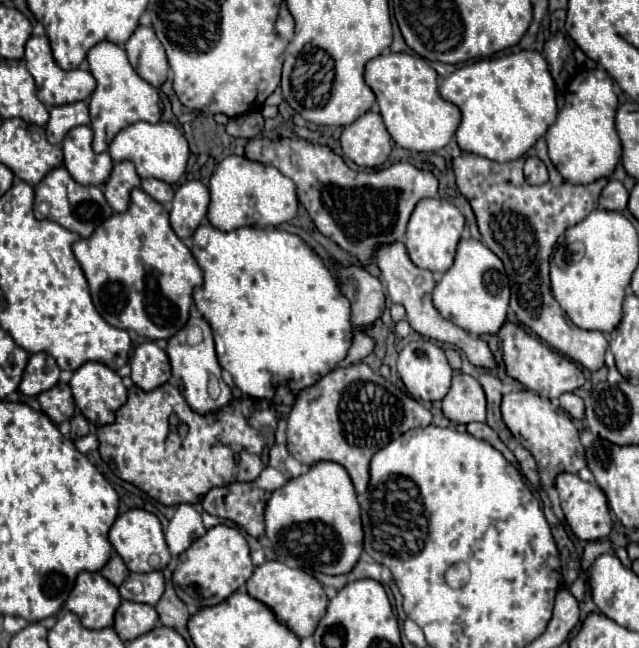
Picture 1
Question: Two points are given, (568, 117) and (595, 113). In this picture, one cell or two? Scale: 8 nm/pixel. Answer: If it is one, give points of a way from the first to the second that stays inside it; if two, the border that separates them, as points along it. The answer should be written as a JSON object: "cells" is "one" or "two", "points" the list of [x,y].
{"cells":"one","points":[[581,120]]}

